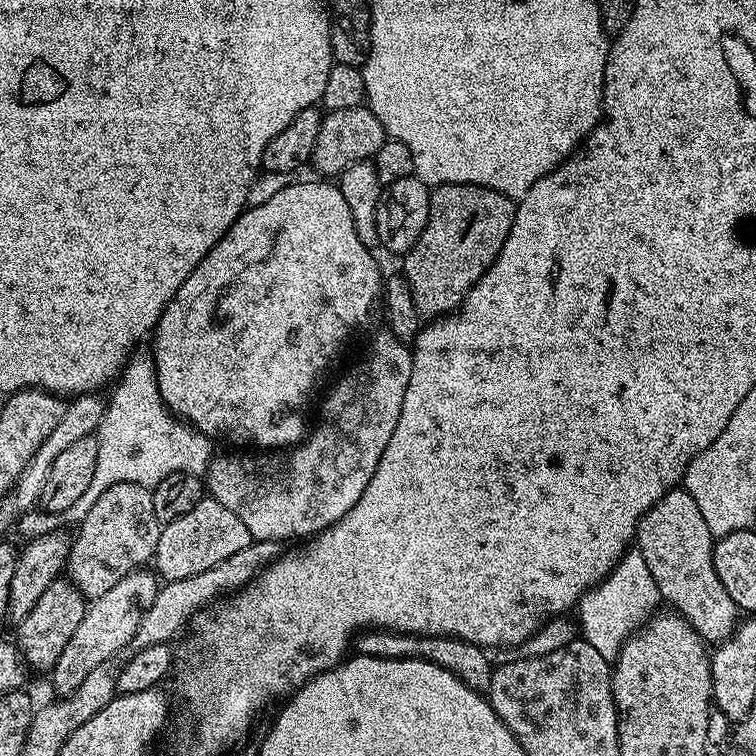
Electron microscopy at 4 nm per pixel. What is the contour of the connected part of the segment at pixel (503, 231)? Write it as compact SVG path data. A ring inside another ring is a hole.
M437 184L431 189L430 214L426 218L426 226L415 246L402 256L402 275L421 317L439 318L459 308L468 296L468 291L483 278L486 270L498 258L510 234L515 213L516 204L511 198L489 188L473 184Z

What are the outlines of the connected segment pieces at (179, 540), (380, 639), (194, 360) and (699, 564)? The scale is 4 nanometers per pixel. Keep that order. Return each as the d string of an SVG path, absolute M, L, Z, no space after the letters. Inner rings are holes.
M205 498L198 502L198 506L194 506L194 510L182 514L182 518L174 518L174 522L161 527L154 568L164 582L194 578L194 574L202 574L202 570L210 570L210 566L226 562L226 558L238 554L238 550L246 550L250 543L253 543L253 538L242 518L226 510L222 502Z
M386 628L365 630L355 637L354 648L361 656L370 658L390 658L391 660L429 660L431 664L442 666L454 674L475 692L487 693L494 664L488 661L489 653L474 642L466 642L453 636L415 636L409 632L389 632Z
M324 178L304 180L301 184L289 182L274 198L267 202L254 204L244 212L226 230L226 234L213 248L194 266L194 270L178 286L174 298L162 310L160 320L151 337L150 351L156 363L156 381L158 390L168 411L181 421L193 425L197 432L203 432L209 438L225 436L236 444L257 444L260 450L287 450L305 439L309 431L308 403L312 400L312 391L316 383L324 376L324 371L332 364L332 359L340 352L340 347L372 320L372 311L382 296L382 276L376 265L373 249L362 246L358 238L358 230L354 230L354 217L350 214L350 206L346 206L346 198L342 198L339 187Z
M682 486L671 488L641 518L634 541L642 558L646 558L646 567L658 586L661 601L673 604L676 607L673 609L689 620L705 642L725 640L738 623L734 598L726 594L726 586L722 586L718 570L714 570L713 543L712 531L706 526L706 518L702 518L702 510L698 510L698 502Z

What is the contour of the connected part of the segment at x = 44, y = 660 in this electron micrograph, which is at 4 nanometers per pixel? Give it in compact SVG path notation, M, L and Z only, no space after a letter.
M58 578L50 585L46 594L38 598L34 610L30 610L30 614L26 614L26 618L18 624L20 628L18 647L29 669L37 668L44 674L51 673L58 658L62 655L62 650L73 637L74 630L78 629L79 623L82 622L85 609L86 597L72 585L71 580Z

